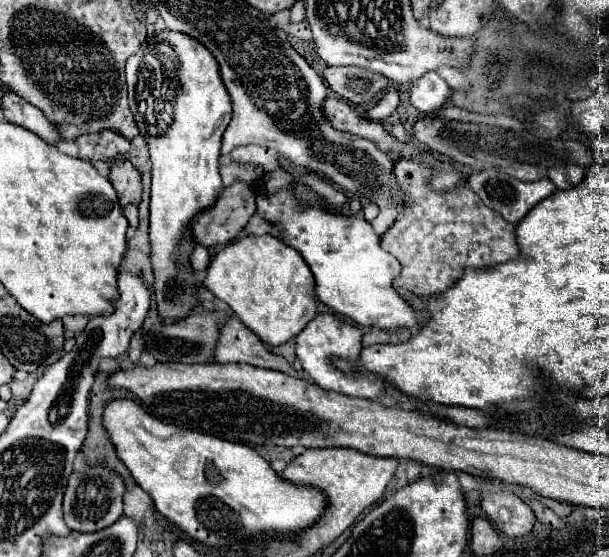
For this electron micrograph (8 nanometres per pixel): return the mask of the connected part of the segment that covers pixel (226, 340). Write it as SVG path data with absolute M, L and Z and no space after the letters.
M236 316L222 328L222 342L218 342L216 360L220 364L236 362L236 364L254 364L260 368L270 368L284 372L288 376L310 380L306 372L298 372L288 364L280 354L270 352L270 348L252 332L248 330Z

